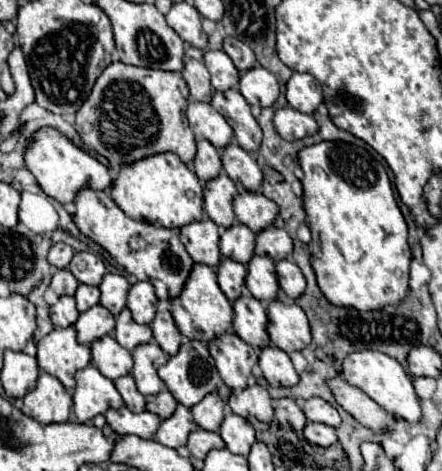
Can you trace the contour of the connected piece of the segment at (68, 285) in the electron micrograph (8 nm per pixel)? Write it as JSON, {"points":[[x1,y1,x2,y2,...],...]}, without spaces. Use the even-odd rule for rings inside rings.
{"points":[[59,269,53,279,51,279,51,289,57,293,57,295,73,295,77,291,77,285,79,281,71,275,69,269]]}

